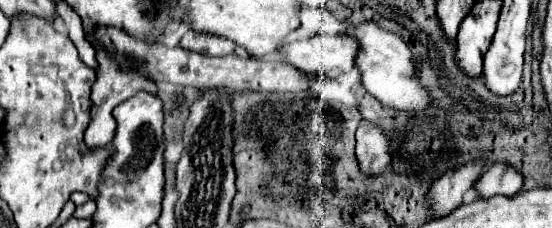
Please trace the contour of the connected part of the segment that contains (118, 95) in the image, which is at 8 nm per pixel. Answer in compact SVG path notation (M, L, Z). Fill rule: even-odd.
M96 47L96 59L100 63L100 69L98 69L98 79L92 87L92 119L84 131L84 143L90 149L108 147L112 143L112 139L116 135L116 119L112 115L112 109L116 105L120 105L124 99L130 99L132 93L136 93L140 89L146 89L152 93L158 91L154 83L148 83L142 75L136 75L136 71L120 71L116 67L116 63L112 63L112 59L108 59L108 55L104 55L104 51L100 51L100 47Z

